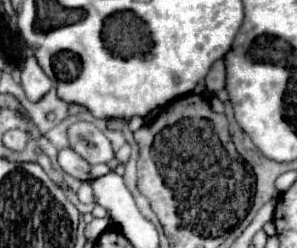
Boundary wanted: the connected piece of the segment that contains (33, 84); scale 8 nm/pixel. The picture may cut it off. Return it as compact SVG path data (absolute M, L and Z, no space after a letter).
M27 57L25 59L25 69L21 73L21 85L25 89L27 99L33 101L33 103L41 101L53 87L51 79L43 73L43 69L39 67L35 57Z

